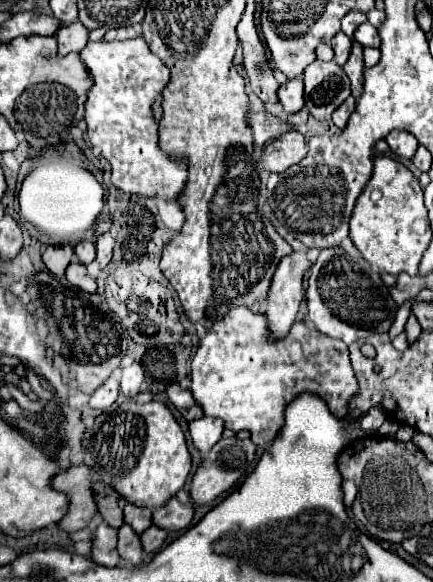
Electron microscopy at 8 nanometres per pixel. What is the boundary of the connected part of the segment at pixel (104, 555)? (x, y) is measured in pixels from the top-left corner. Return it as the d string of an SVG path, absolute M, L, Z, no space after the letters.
M102 522L96 528L94 550L92 550L92 560L96 564L102 564L102 566L120 566L122 564L122 558L116 550L116 538L118 538L118 532L110 528L106 522Z

